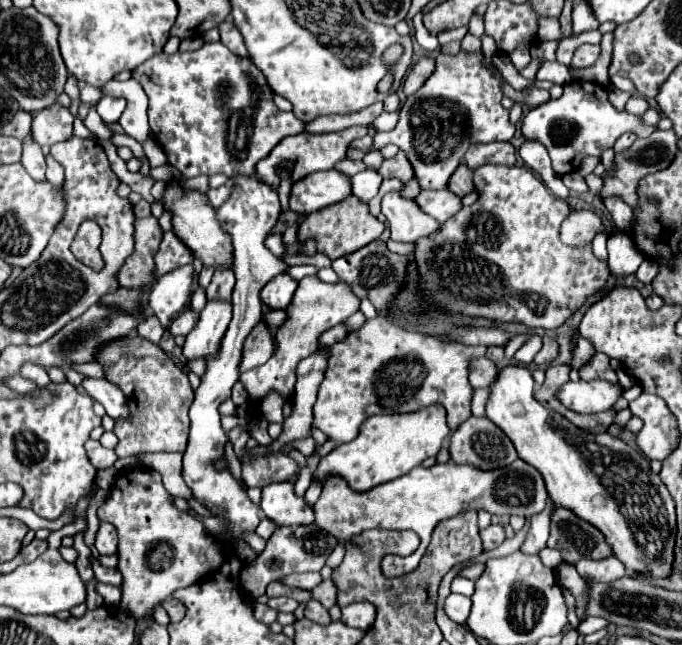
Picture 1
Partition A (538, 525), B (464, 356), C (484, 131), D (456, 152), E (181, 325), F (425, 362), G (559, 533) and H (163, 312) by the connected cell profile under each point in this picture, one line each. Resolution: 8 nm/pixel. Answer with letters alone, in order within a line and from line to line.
A
B F
C D
E
G
H

